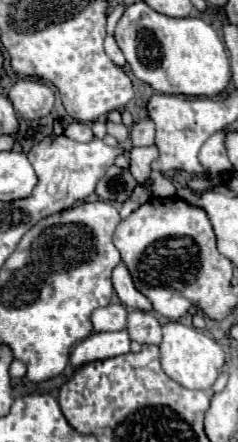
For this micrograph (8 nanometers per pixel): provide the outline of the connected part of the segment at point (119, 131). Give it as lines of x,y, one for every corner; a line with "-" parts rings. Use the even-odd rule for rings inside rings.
106,123
106,127
108,127
108,133
112,135
112,137
116,137
118,139
118,143
124,143
126,139
128,139
128,129
124,127
124,125
116,125
116,123

